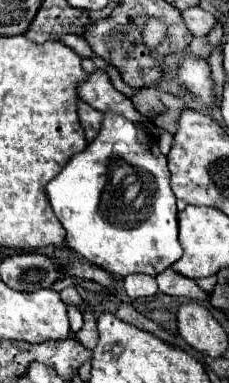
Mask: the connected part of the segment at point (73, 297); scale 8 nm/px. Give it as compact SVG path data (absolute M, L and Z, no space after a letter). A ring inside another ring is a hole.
M69 286L69 288L65 288L65 290L61 290L59 292L59 296L61 296L61 300L65 302L65 304L75 304L77 308L81 308L81 296L79 296L79 292L75 290L75 286Z

